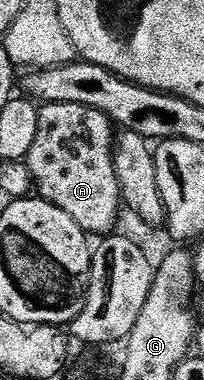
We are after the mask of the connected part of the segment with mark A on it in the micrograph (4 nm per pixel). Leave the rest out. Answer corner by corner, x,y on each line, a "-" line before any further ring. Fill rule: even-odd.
69,103
43,104
39,108
37,137
34,140
34,145
30,148
26,162
32,174
32,182
35,190
38,192
39,198
45,199
48,203
52,203
58,209
62,209
62,213
70,213
73,221
89,236
104,237
117,230
116,222
120,219
120,211
122,212
122,200
120,197
118,173
116,172
116,157
114,154
114,124
112,120
106,117
106,113
102,113
98,109
90,109
86,105
70,105

